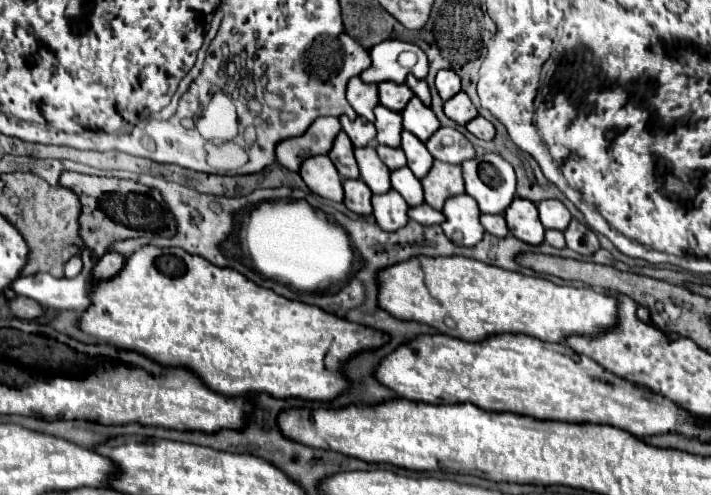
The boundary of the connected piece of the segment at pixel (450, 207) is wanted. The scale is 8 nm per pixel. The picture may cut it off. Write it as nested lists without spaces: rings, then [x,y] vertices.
[[[461,194],[449,198],[443,206],[443,214],[447,220],[441,224],[441,228],[451,242],[459,246],[475,246],[483,238],[485,230],[479,222],[481,212],[471,196]]]

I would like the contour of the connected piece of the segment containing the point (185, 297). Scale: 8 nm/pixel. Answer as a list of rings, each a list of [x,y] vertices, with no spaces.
[[[145,244],[125,260],[123,270],[115,278],[89,280],[87,292],[91,306],[79,316],[79,330],[115,348],[139,352],[161,366],[187,368],[195,372],[207,388],[223,396],[265,392],[273,398],[299,396],[305,400],[333,400],[347,390],[341,364],[355,352],[379,348],[389,340],[389,336],[379,330],[347,322],[311,304],[287,300],[273,290],[257,286],[237,270],[219,268],[183,248]]]

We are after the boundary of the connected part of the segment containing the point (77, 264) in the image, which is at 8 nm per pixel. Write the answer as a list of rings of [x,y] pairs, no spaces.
[[[79,256],[71,258],[64,266],[64,275],[67,278],[76,277],[81,273],[83,268],[82,260]]]

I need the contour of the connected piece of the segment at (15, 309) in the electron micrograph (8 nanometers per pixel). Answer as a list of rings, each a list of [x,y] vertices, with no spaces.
[[[15,296],[11,302],[9,302],[9,310],[17,316],[17,318],[23,318],[23,320],[35,320],[41,316],[41,306],[31,300],[31,298],[25,298],[25,296]]]

